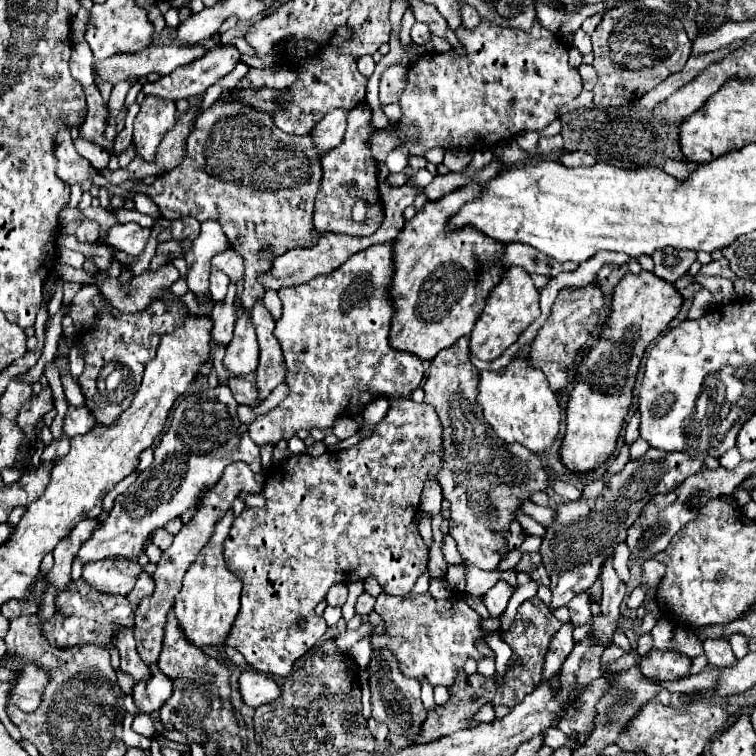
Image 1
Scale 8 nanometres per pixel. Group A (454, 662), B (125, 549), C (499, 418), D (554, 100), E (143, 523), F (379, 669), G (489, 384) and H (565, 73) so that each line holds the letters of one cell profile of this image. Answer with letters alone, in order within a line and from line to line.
A
B E
C G
D H
F

